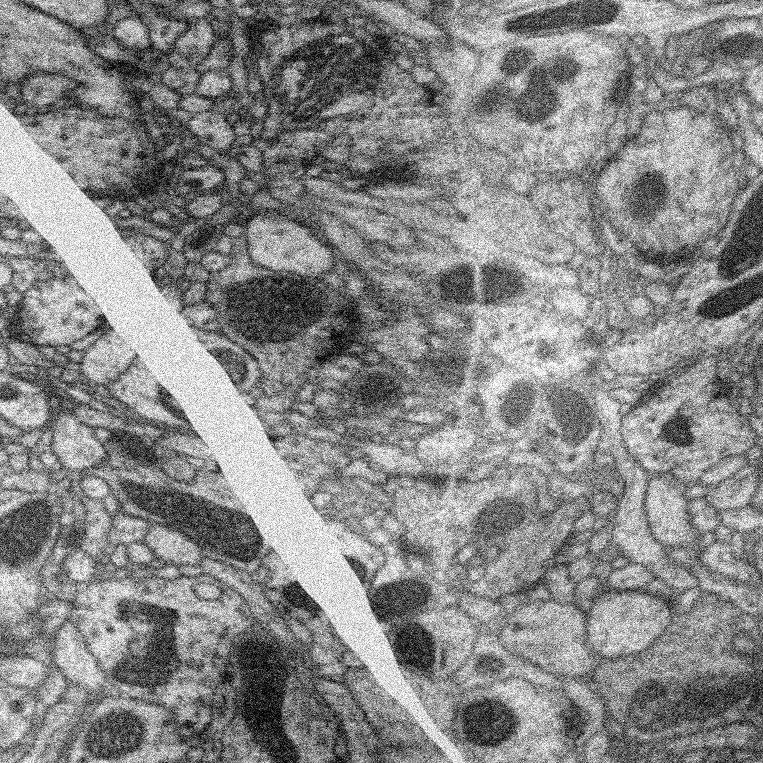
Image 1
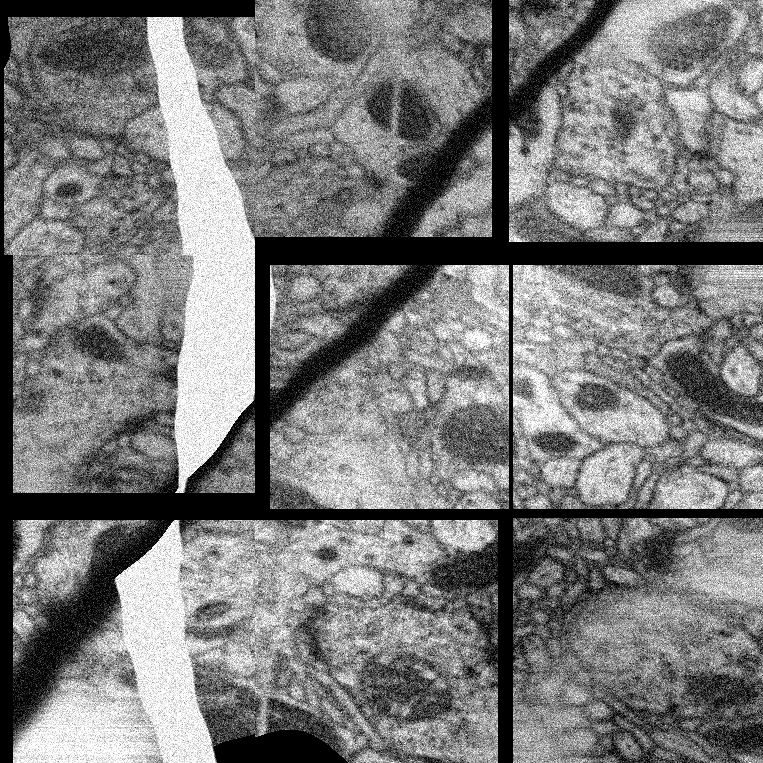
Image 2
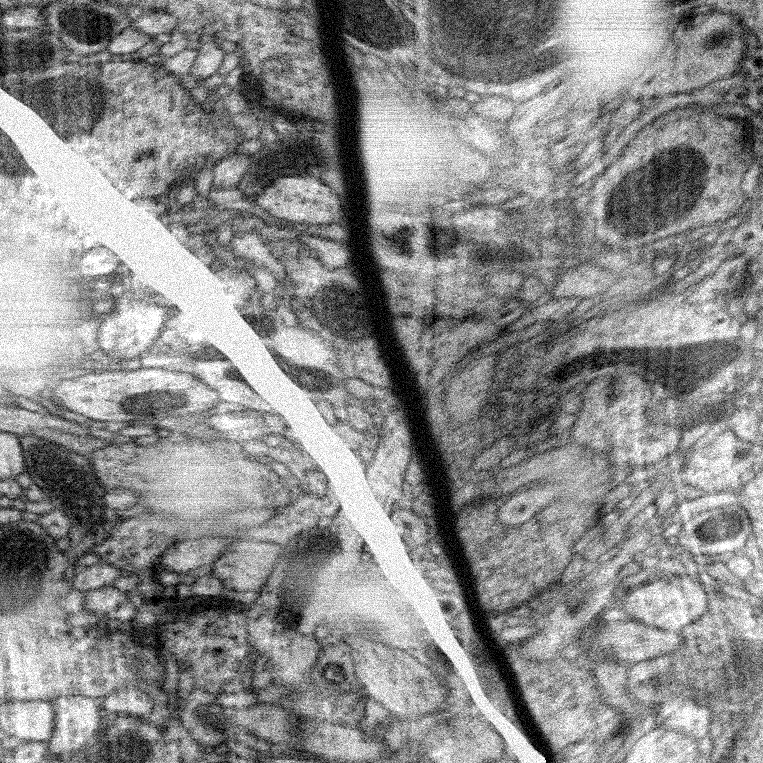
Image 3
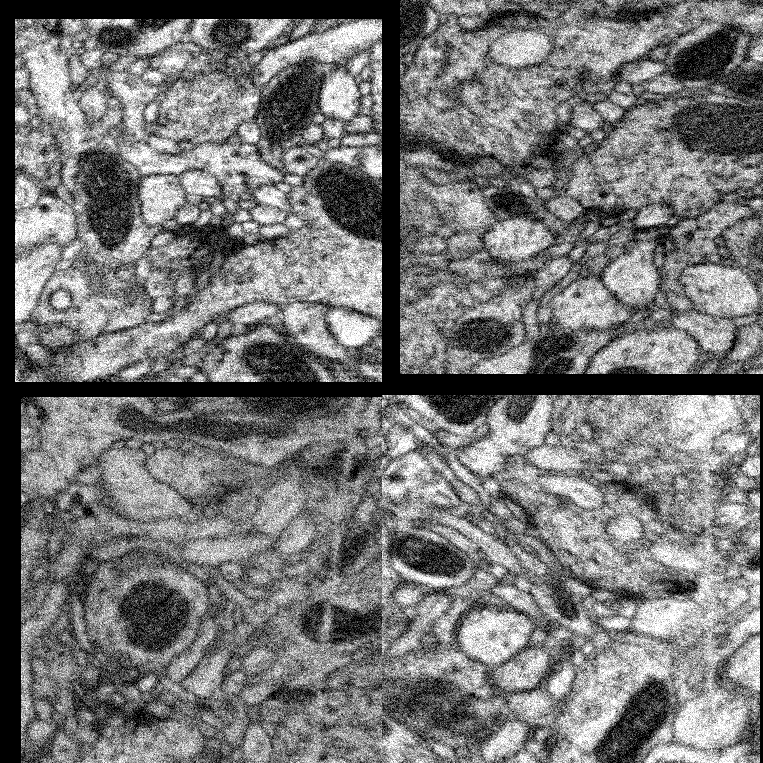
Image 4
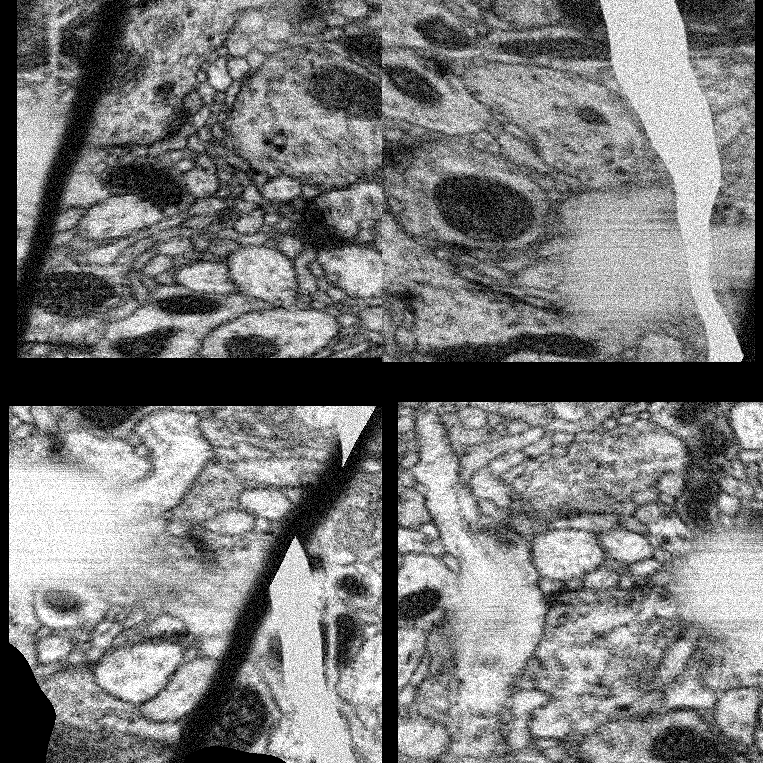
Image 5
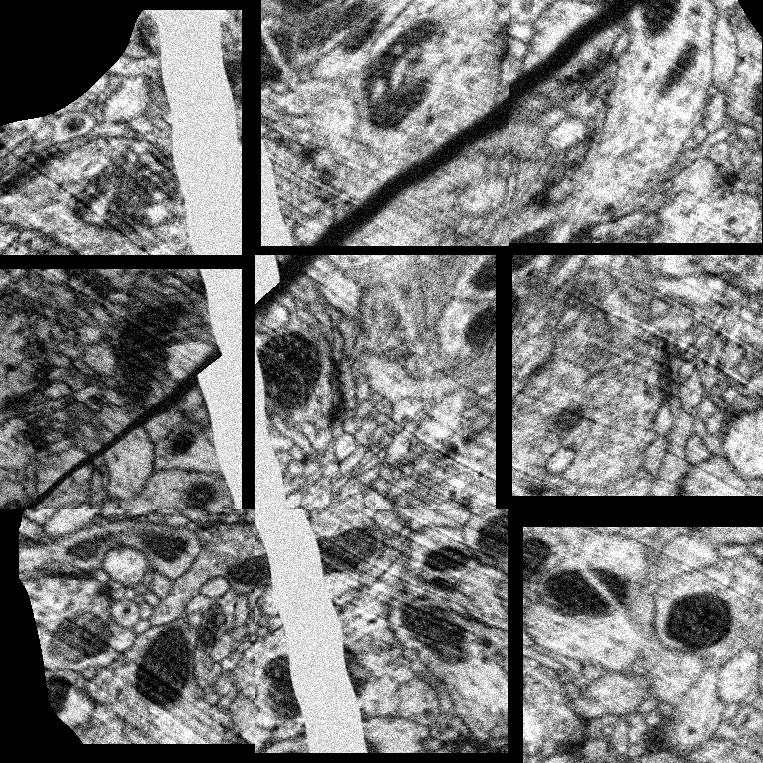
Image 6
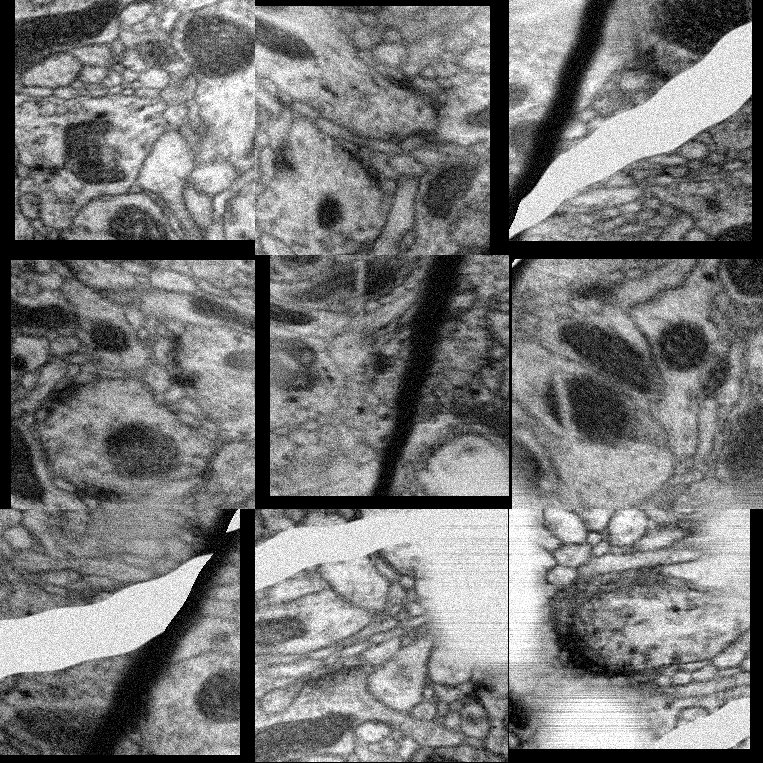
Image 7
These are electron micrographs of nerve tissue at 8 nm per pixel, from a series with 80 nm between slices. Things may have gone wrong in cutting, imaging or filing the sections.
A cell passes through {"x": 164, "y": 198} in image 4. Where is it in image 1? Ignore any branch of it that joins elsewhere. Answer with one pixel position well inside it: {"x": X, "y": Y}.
{"x": 172, "y": 547}

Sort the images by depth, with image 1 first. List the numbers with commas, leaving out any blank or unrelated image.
1, 7, 6, 2, 5, 3, 4

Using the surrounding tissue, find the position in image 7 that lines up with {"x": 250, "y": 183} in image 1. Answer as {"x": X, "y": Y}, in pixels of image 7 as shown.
{"x": 502, "y": 409}

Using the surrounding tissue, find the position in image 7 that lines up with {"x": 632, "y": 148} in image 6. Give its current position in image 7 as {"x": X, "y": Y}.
{"x": 347, "y": 88}

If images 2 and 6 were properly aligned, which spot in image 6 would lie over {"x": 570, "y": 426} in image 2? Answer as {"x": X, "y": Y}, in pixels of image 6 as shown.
{"x": 186, "y": 464}

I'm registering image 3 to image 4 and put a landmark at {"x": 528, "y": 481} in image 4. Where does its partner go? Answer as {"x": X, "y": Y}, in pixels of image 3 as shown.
{"x": 594, "y": 477}

